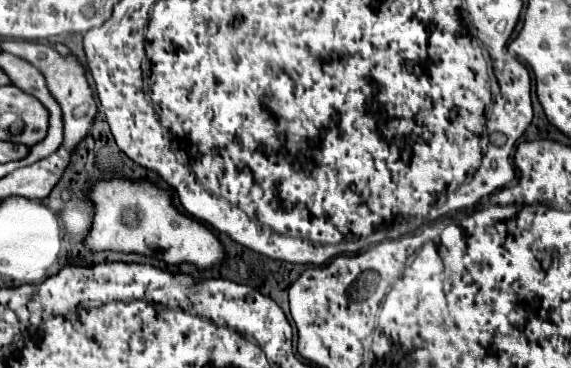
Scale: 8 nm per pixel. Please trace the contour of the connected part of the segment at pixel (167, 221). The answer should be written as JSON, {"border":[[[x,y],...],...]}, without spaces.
{"border":[[[108,180],[92,186],[90,196],[96,204],[94,224],[86,236],[86,246],[90,250],[156,254],[168,264],[192,262],[198,268],[210,268],[224,258],[222,244],[206,226],[176,212],[170,202],[170,190],[160,190],[150,182]]]}

